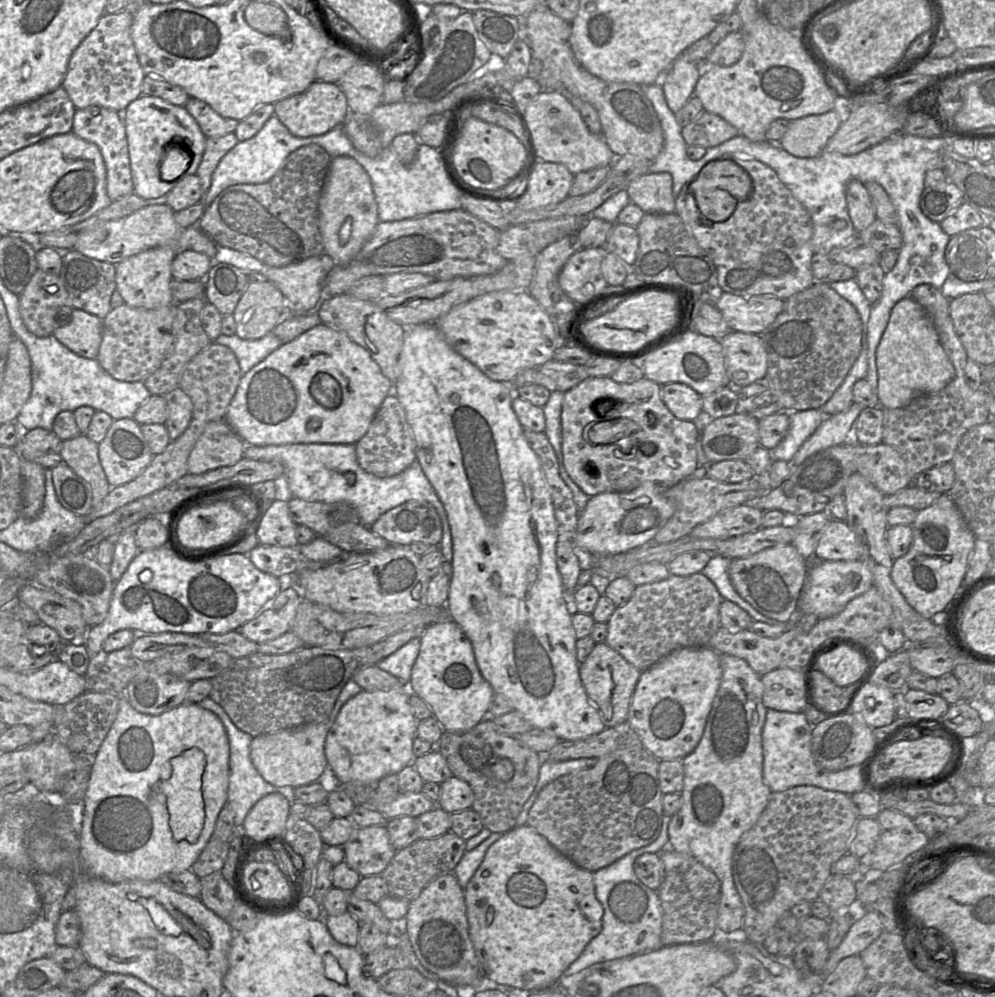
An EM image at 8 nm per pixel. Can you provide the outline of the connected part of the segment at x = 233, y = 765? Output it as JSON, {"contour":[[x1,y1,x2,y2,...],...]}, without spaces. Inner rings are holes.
{"contour":[[206,697,197,703,200,707,210,710,218,716,223,723,229,741,229,785,228,804,234,811,234,826,241,826,250,809,264,796,285,791,268,783,256,770,250,758,250,744,253,736,237,728,229,718,224,708,211,698]]}

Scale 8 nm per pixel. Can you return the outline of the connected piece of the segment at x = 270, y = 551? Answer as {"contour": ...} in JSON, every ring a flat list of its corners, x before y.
{"contour":[[257,545,247,555,262,572,280,577,283,574,297,573,304,564,299,547]]}

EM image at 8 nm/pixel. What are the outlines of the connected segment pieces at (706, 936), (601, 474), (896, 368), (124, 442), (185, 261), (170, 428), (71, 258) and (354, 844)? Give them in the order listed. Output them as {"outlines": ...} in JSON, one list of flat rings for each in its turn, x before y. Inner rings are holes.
{"outlines":[[[662,849,657,854,664,865,664,880,657,892,662,907,661,946,703,942,716,937,721,898,718,877,690,855,673,849]],[[589,377,564,393,561,411,561,446,564,467,570,478,589,497,606,492,629,492,644,482,651,481,660,484,665,489,691,477,698,468,696,440,698,430,693,421,676,418,662,400,661,385,643,378,635,383,616,383,611,377]],[[910,296,893,307,876,353,879,406,896,409,907,406,917,396,931,394,946,387,955,370,946,355,932,319]],[[133,418,114,420,105,438,98,444,98,453,111,487,135,479,154,457,140,424]],[[185,250,174,257,171,274,173,279,177,280,204,281,212,263,213,260,203,253]],[[180,387,165,394,164,398,168,405,168,418,164,425,170,440,175,440,188,428,192,419,193,404]],[[70,249,62,252,62,266,58,276,68,293,71,309,84,310,101,320,112,309,110,300,116,290,114,264,89,258,75,249]],[[385,825,356,827,342,847,344,861,361,877,381,875,397,852]]]}

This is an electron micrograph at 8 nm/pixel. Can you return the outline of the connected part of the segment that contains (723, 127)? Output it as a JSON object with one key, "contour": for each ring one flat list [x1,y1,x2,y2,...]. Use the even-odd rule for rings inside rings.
{"contour":[[707,111,682,127,682,137,687,146,711,148,737,136,738,130,716,114]]}

